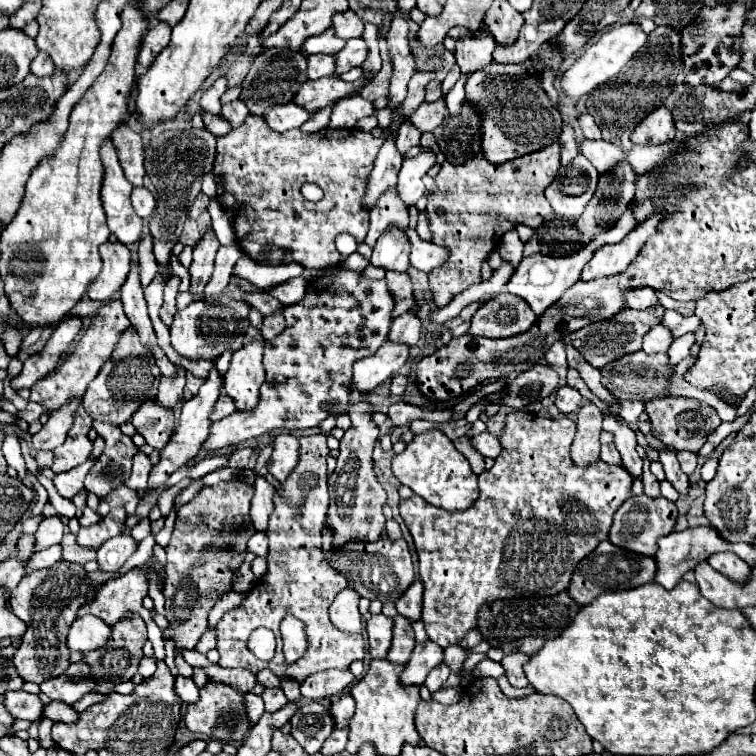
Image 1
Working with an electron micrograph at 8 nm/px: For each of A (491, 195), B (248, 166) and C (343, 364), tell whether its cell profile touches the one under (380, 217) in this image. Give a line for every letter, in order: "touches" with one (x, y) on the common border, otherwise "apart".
A: apart
B: touches (368, 225)
C: apart

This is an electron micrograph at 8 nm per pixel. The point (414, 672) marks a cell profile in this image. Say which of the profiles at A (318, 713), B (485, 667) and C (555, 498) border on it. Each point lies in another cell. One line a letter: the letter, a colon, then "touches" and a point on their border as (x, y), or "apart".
A: apart
B: apart
C: touches (436, 643)

